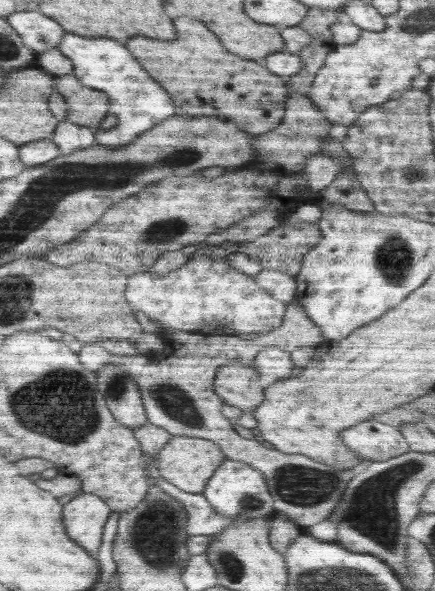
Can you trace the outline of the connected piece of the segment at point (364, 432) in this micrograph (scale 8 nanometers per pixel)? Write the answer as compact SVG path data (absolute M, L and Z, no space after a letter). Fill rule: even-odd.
M373 417L346 428L339 436L346 448L372 462L390 460L411 450L396 427Z

